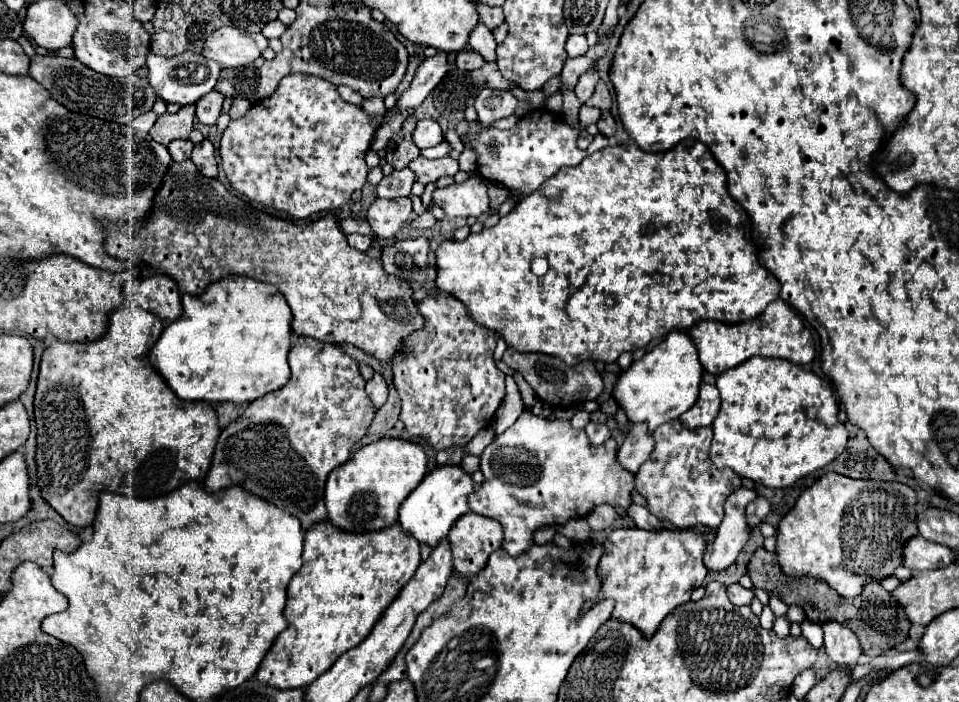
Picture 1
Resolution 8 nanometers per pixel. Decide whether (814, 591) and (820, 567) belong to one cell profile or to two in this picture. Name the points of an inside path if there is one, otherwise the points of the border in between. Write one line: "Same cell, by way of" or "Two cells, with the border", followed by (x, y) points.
Two cells, with the border (780, 565), (783, 575), (792, 578), (815, 578), (817, 581), (826, 583), (840, 596), (845, 597), (845, 599), (854, 598)

